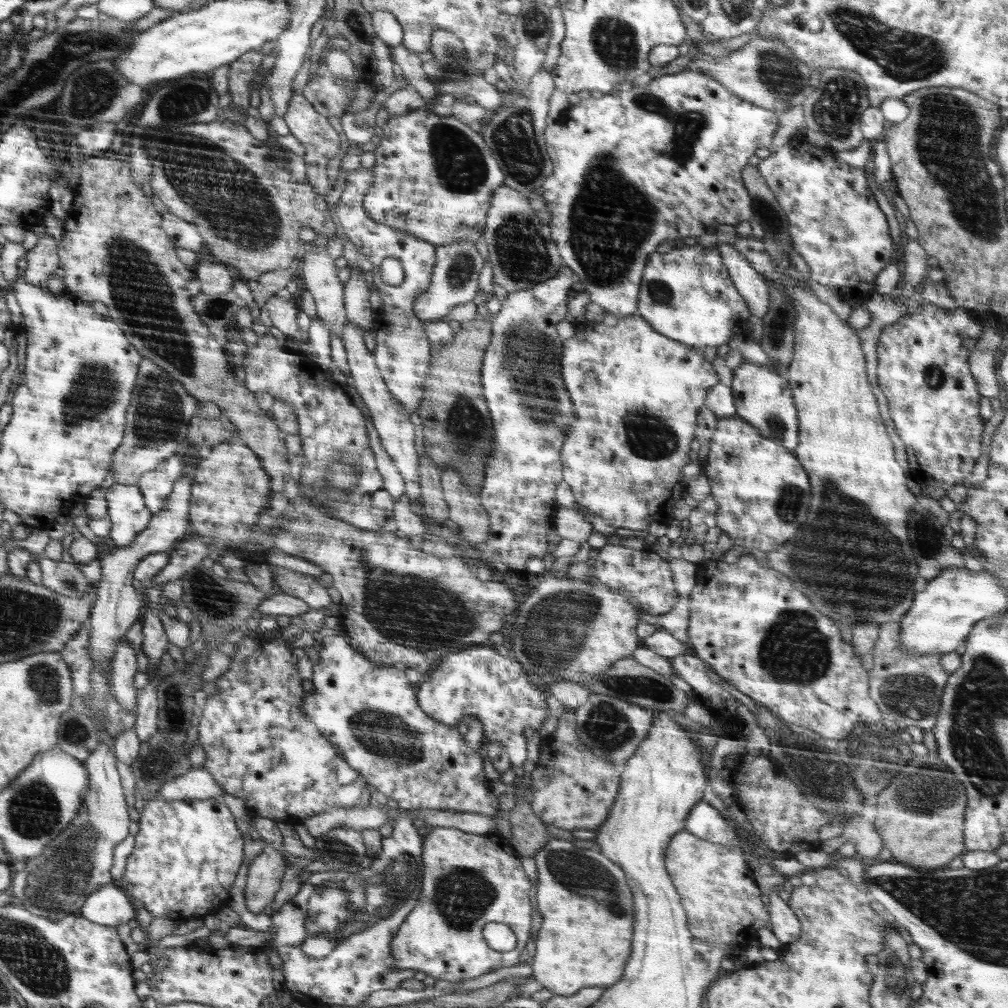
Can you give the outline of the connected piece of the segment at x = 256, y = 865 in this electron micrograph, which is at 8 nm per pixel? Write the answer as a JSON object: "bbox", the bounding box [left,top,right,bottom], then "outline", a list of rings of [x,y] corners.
{"bbox":[245,845,286,913],"outline":[[[264,845],[262,853],[249,866],[245,887],[245,904],[250,913],[262,913],[269,908],[280,890],[286,870],[286,857],[271,845]]]}

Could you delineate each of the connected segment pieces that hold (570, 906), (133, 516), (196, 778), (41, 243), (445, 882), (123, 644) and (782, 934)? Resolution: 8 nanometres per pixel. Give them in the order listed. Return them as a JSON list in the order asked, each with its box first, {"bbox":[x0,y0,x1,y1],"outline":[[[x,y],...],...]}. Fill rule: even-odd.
[{"bbox":[531,838,634,996],"outline":[[[551,838],[533,857],[538,871],[536,902],[542,915],[542,926],[535,941],[536,955],[531,966],[534,981],[559,996],[574,995],[582,990],[582,986],[614,986],[624,976],[622,966],[630,956],[630,940],[634,932],[632,892],[626,886],[624,872],[602,856],[597,848],[565,839]]]},{"bbox":[106,484,153,547],"outline":[[[114,484],[106,489],[106,501],[108,501],[107,516],[111,520],[110,538],[114,540],[116,547],[128,546],[147,529],[153,518],[153,512],[145,506],[145,496],[137,484]]]},{"bbox":[158,767,225,801],"outline":[[[202,767],[192,768],[186,774],[163,784],[158,794],[165,801],[194,801],[221,798],[225,794],[225,789],[216,782],[206,767]]]},{"bbox":[23,232,60,287],"outline":[[[44,232],[38,239],[38,244],[27,251],[27,268],[23,271],[23,278],[32,286],[41,287],[54,274],[60,266],[60,258],[57,253],[58,244]]]},{"bbox":[390,827,532,984],"outline":[[[433,827],[430,833],[423,837],[423,877],[422,877],[422,890],[417,898],[417,905],[408,914],[406,921],[402,922],[401,929],[395,934],[392,943],[390,943],[390,950],[392,958],[394,958],[394,970],[415,970],[416,972],[423,972],[428,977],[433,977],[436,980],[448,981],[451,984],[460,983],[469,979],[475,979],[484,974],[498,970],[498,968],[510,968],[520,964],[521,952],[527,946],[527,942],[531,936],[531,922],[532,922],[532,898],[530,898],[530,890],[532,885],[528,876],[526,876],[521,857],[517,854],[511,846],[510,841],[496,832],[488,832],[486,834],[470,834],[463,830],[452,827]],[[490,922],[500,922],[506,924],[515,934],[517,939],[516,948],[510,952],[496,952],[485,944],[482,930],[486,924]]]},{"bbox":[111,637,138,715],"outline":[[[127,637],[117,642],[112,660],[111,688],[115,694],[115,701],[124,706],[126,711],[137,715],[137,690],[134,688],[134,679],[138,674],[136,654],[127,641]]]},{"bbox":[767,891,801,947],"outline":[[[777,891],[768,894],[770,903],[767,904],[769,912],[769,927],[782,947],[799,941],[801,925],[796,914],[789,907],[789,902],[778,896]]]}]

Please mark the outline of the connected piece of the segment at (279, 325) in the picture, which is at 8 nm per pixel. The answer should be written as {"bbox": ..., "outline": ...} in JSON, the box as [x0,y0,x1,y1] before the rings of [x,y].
{"bbox":[264,295,300,338],"outline":[[[274,295],[264,306],[265,321],[276,334],[284,333],[287,338],[298,338],[300,329],[296,316],[299,311],[299,303],[296,299],[285,300]]]}

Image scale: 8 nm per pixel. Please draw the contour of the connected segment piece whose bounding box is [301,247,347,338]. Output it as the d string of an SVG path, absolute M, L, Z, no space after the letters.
M326 247L320 251L306 251L301 274L306 290L314 297L317 317L323 320L330 334L342 338L347 325L345 284L338 278L334 259L328 255Z

